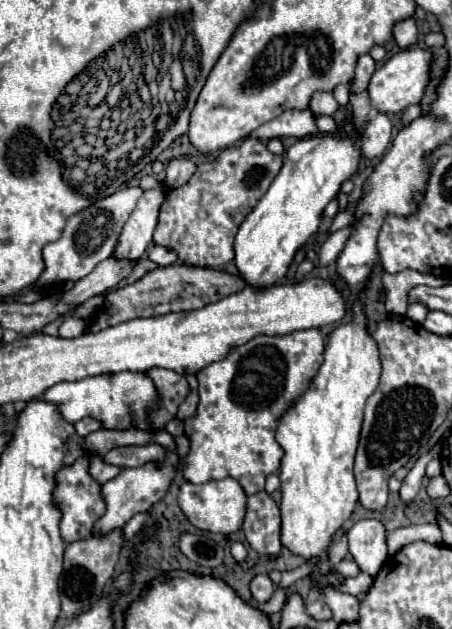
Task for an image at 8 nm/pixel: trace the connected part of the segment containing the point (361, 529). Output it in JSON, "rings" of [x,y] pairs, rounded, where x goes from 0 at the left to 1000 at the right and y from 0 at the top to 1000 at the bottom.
{"rings":[[[801,825],[770,844],[770,876],[801,911],[832,914],[858,889],[854,841],[832,825]]]}

